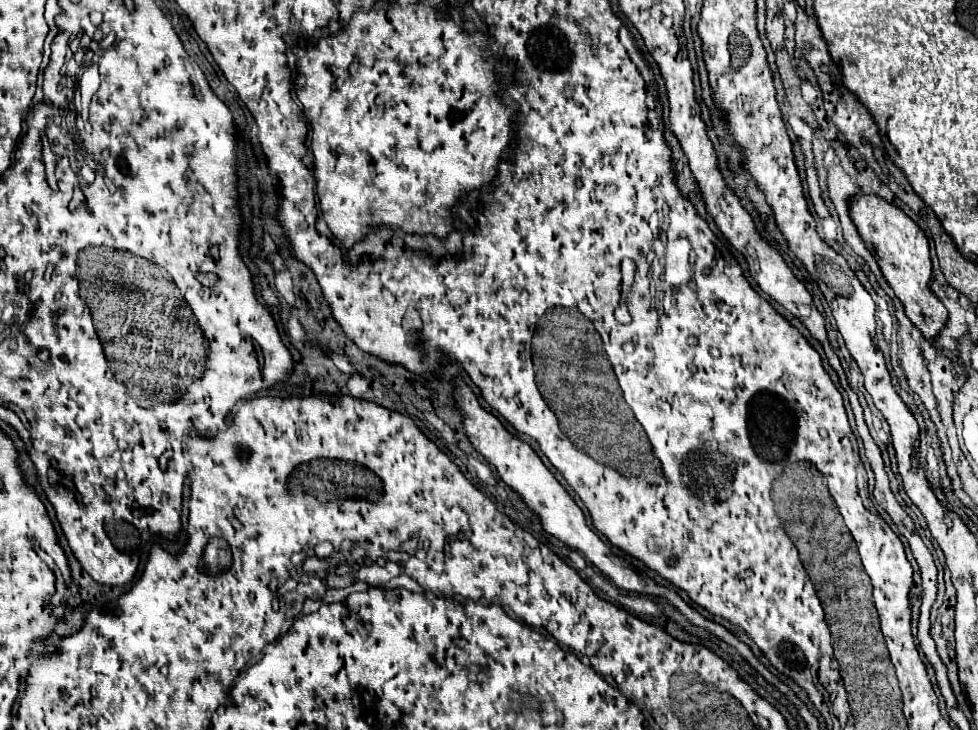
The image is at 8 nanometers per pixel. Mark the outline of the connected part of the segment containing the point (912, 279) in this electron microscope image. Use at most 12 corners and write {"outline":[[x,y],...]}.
{"outline":[[872,194],[850,216],[906,316],[932,344],[948,322],[920,226]]}

